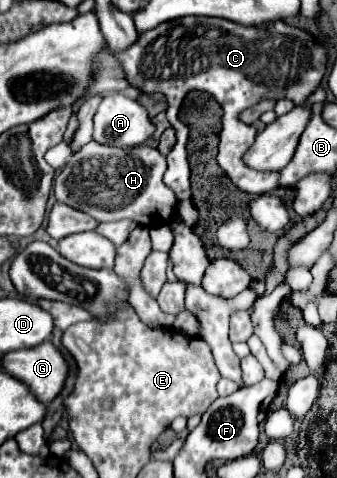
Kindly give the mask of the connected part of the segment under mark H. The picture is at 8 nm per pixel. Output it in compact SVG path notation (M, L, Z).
M90 142L74 152L64 170L56 176L54 196L58 202L78 208L100 222L128 218L150 228L170 222L176 210L174 192L162 182L164 170L166 158L156 148L114 148Z

